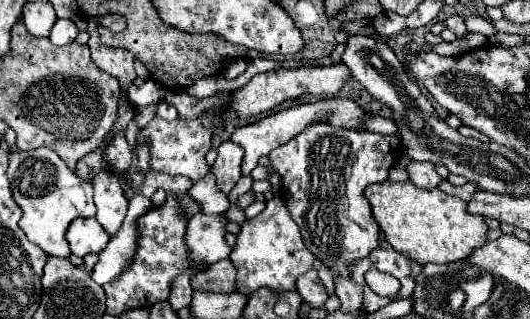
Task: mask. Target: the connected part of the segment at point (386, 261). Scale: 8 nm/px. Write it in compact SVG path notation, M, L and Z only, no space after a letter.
M379 240L379 246L377 246L367 258L357 260L351 272L353 282L363 288L363 294L367 294L367 300L369 300L369 286L367 286L367 282L365 282L364 274L369 268L377 268L379 272L385 272L385 274L391 274L391 276L399 278L402 286L397 294L398 298L411 297L415 287L415 278L417 278L417 276L421 274L421 270L423 270L423 266L421 266L419 262L415 262L415 260L411 260L409 256L397 252L397 250L391 248L391 244L387 244L385 240Z

